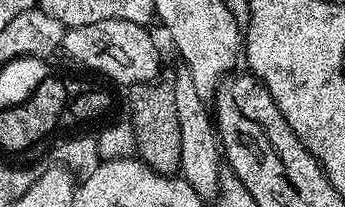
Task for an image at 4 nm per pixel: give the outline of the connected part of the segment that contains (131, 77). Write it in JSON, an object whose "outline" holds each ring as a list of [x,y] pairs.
{"outline":[[[124,20],[93,22],[89,26],[66,29],[62,51],[68,52],[77,63],[95,72],[103,71],[109,79],[116,80],[122,86],[145,84],[160,75],[159,48],[147,31],[144,25]]]}

